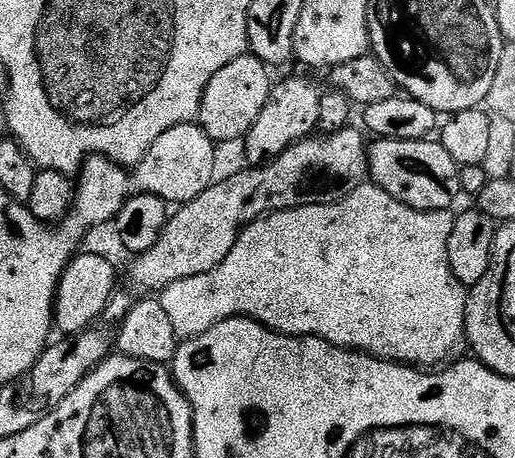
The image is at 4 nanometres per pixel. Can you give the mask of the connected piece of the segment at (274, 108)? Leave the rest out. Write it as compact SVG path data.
M307 79L276 82L271 88L271 95L265 101L265 109L261 109L257 121L253 121L249 133L242 140L241 146L248 159L246 162L252 167L264 167L277 157L281 157L285 149L308 138L319 125L317 108L321 105L320 94L320 88L315 88Z

